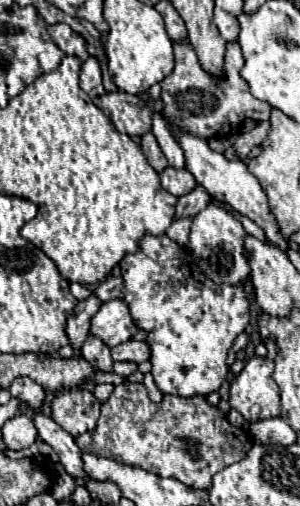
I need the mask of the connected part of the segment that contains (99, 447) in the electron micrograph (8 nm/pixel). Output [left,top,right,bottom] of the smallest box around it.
[76,382,252,490]

